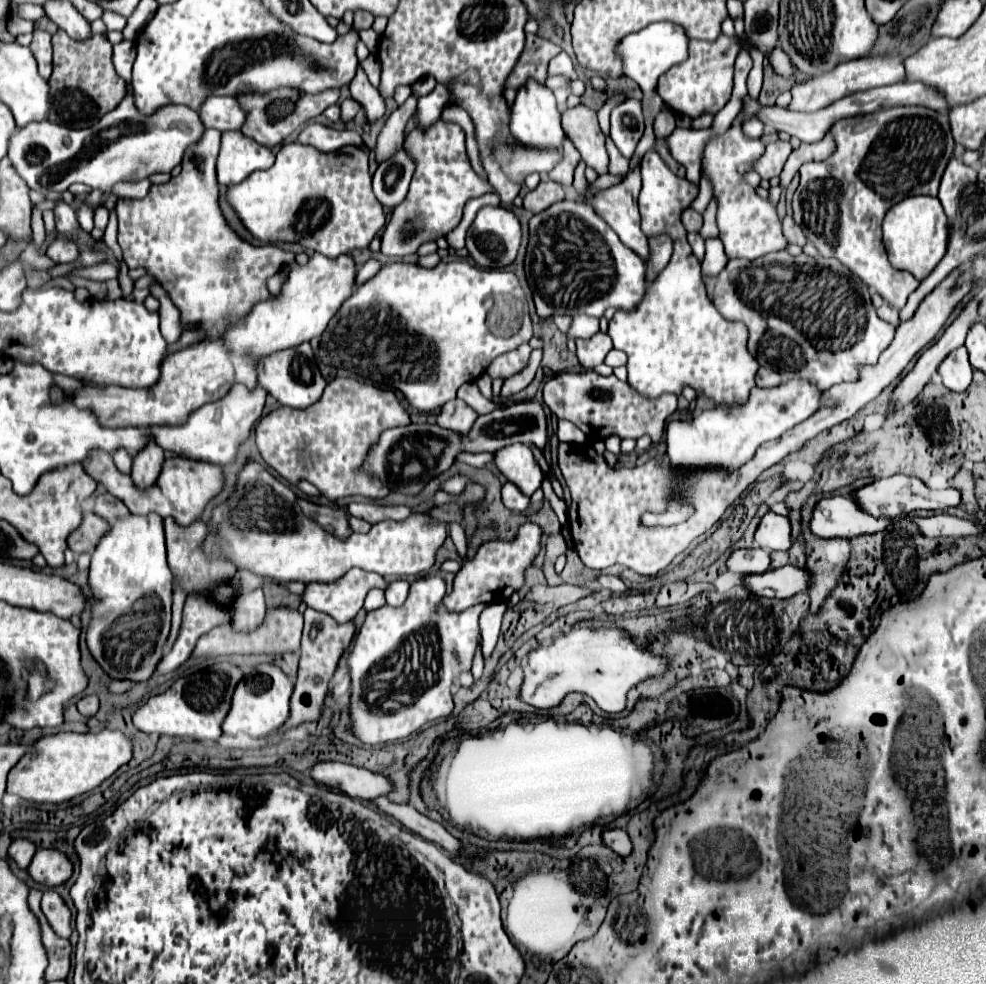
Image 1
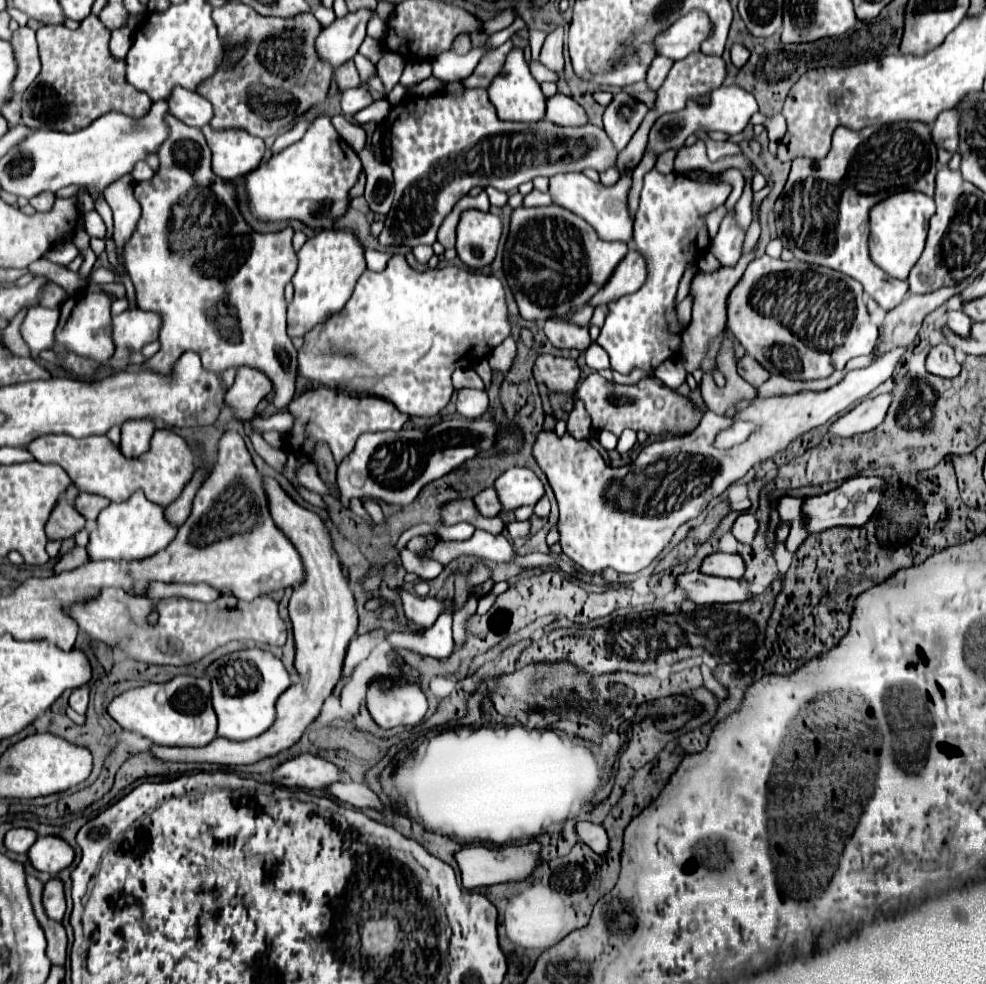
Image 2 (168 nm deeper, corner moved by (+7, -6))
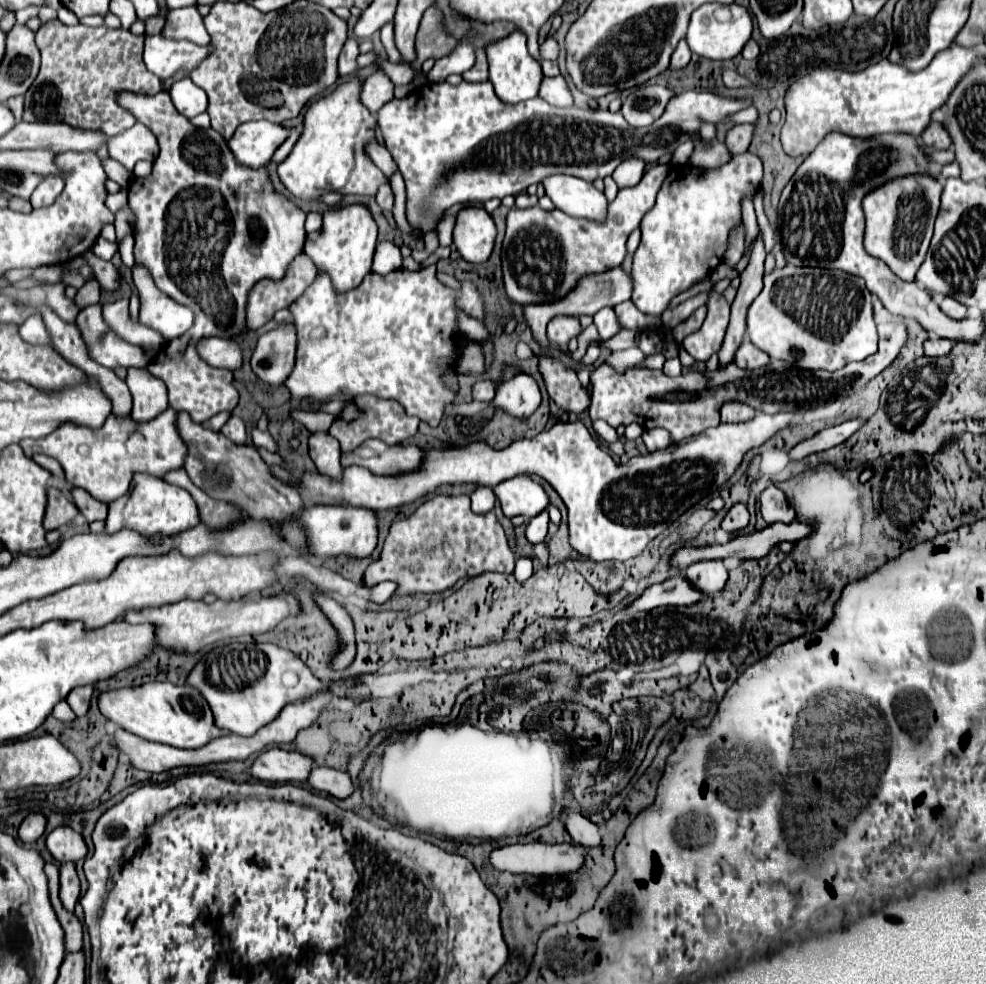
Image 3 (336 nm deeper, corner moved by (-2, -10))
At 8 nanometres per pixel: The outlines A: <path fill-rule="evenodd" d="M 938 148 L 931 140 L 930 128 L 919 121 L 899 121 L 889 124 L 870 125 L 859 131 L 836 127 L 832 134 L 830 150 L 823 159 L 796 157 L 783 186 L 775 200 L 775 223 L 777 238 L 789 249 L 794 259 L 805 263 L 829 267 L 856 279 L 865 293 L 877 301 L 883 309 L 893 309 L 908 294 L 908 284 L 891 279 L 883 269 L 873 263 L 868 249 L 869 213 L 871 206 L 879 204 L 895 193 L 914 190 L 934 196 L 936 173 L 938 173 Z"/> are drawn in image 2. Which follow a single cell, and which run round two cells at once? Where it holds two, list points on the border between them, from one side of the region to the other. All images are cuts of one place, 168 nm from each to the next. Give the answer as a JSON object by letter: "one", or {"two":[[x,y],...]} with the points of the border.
{"A":"one"}

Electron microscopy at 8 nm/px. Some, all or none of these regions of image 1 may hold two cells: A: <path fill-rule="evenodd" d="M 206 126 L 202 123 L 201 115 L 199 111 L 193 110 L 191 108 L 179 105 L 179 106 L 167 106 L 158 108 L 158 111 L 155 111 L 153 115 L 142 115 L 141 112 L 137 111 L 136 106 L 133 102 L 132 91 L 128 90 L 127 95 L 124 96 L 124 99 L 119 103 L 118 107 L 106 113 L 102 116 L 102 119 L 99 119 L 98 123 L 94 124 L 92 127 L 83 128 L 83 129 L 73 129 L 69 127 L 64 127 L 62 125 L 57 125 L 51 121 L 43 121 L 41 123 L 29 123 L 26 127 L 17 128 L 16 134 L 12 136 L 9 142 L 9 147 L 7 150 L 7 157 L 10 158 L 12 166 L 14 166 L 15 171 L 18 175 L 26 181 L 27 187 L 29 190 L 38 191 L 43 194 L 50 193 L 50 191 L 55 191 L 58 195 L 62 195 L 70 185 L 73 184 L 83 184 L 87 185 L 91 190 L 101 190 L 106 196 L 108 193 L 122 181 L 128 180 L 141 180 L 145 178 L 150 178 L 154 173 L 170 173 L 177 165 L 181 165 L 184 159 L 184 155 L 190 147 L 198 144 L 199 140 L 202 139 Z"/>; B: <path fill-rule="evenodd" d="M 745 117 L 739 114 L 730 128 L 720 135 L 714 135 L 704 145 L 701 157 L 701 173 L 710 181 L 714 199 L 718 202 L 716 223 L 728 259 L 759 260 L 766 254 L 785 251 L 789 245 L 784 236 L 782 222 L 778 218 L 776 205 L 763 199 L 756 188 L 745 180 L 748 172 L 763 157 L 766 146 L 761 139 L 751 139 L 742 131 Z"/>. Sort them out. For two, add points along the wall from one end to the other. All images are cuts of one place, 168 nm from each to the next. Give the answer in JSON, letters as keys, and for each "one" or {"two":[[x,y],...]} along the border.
{"A":"one","B":"one"}

